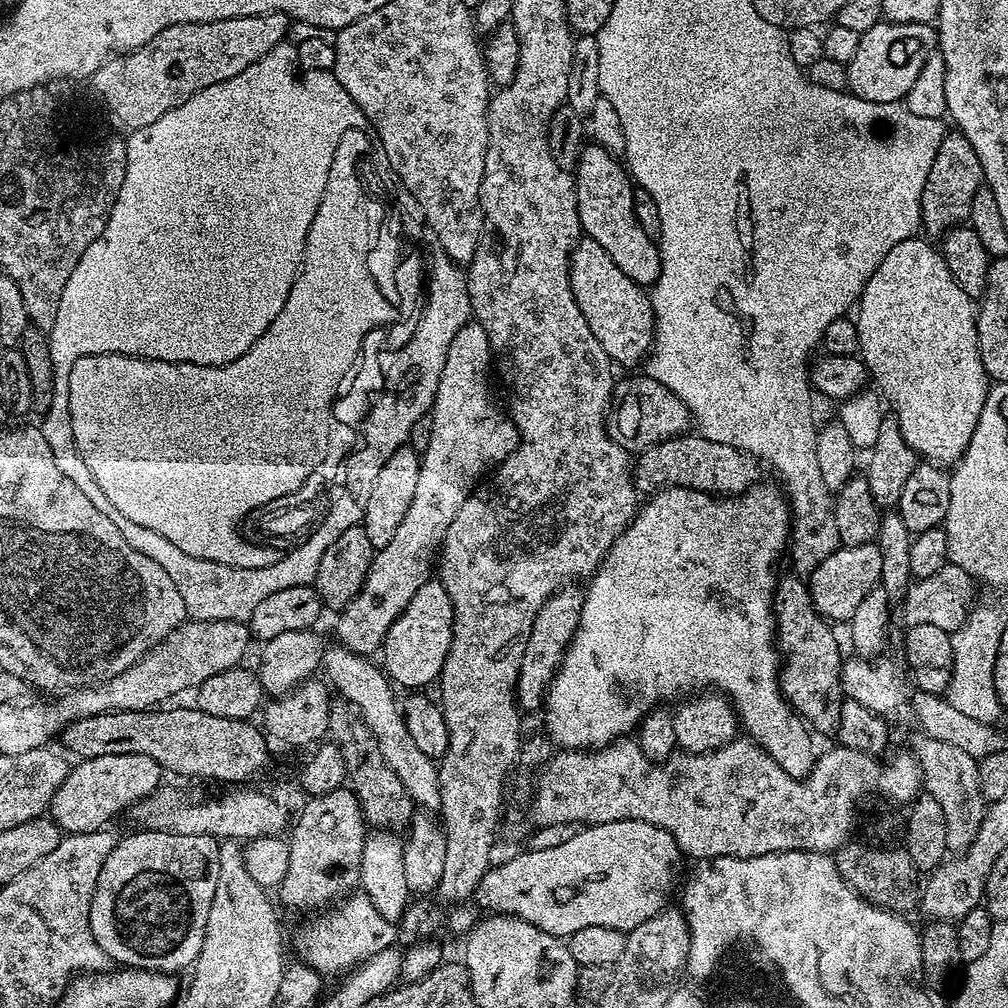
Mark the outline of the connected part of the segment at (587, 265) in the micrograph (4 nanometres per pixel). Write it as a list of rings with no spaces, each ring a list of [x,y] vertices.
[[[587,238],[577,240],[572,248],[568,277],[574,302],[578,302],[582,318],[586,318],[586,326],[590,326],[594,338],[598,338],[598,346],[606,350],[613,365],[636,364],[639,360],[641,363],[652,350],[652,337],[656,330],[651,295],[641,285],[626,278],[598,242]]]

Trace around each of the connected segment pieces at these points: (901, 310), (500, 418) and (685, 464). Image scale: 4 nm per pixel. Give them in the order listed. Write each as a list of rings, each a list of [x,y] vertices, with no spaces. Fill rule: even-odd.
[[[913,238],[906,242],[898,242],[898,246],[894,246],[894,250],[890,250],[890,254],[886,254],[886,258],[882,258],[882,262],[878,262],[878,270],[874,270],[874,274],[870,274],[870,282],[866,282],[854,308],[854,319],[860,343],[858,355],[864,365],[868,367],[868,375],[874,384],[876,380],[877,386],[875,385],[875,387],[878,389],[879,395],[886,401],[891,415],[895,416],[902,438],[906,438],[906,442],[916,452],[917,457],[941,466],[952,466],[964,456],[966,446],[970,446],[970,438],[974,436],[974,426],[978,426],[982,406],[988,397],[990,381],[982,366],[982,358],[978,350],[977,305],[974,303],[973,297],[968,296],[966,290],[962,290],[962,286],[958,286],[958,282],[954,282],[954,277],[950,275],[950,270],[942,258],[939,247],[927,239],[924,239],[925,241],[920,239]]]
[[[466,323],[462,330],[458,330],[458,334],[454,334],[454,342],[450,342],[446,354],[446,366],[442,366],[438,394],[430,413],[433,418],[430,444],[420,458],[418,482],[414,489],[414,498],[410,501],[410,510],[406,510],[406,518],[402,518],[394,538],[390,538],[390,542],[386,542],[386,546],[379,549],[379,558],[373,559],[372,570],[368,573],[359,597],[339,613],[340,621],[336,624],[336,632],[340,635],[339,643],[343,647],[350,648],[353,652],[368,654],[371,653],[371,648],[379,649],[383,645],[385,634],[396,621],[396,614],[406,610],[418,586],[430,579],[431,572],[428,571],[431,568],[433,571],[446,530],[450,530],[450,522],[454,522],[454,514],[458,514],[462,502],[466,502],[472,489],[489,475],[490,470],[499,466],[520,445],[516,423],[492,393],[492,380],[494,384],[494,357],[490,342],[486,338],[486,330],[482,330],[478,323]],[[363,603],[372,605],[364,609]]]
[[[685,434],[663,440],[661,444],[650,446],[639,453],[634,460],[634,483],[637,493],[651,494],[662,488],[693,488],[699,492],[707,492],[717,498],[726,496],[739,497],[757,483],[760,476],[761,461],[748,452],[738,450],[734,446],[726,446],[726,442],[710,442],[710,438],[699,434]]]

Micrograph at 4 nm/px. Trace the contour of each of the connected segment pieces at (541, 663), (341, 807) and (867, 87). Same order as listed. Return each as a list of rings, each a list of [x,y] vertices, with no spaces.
[[[561,586],[556,593],[544,603],[542,610],[534,618],[534,626],[530,626],[530,634],[526,638],[526,654],[522,654],[522,666],[518,670],[516,683],[516,703],[525,713],[541,707],[548,687],[556,676],[557,670],[564,662],[564,652],[572,641],[576,626],[580,621],[580,611],[584,608],[584,592],[576,586]]]
[[[341,786],[305,801],[300,817],[291,825],[292,836],[287,837],[290,867],[278,889],[279,903],[288,908],[323,909],[347,897],[359,885],[366,823],[361,802],[351,787]]]
[[[879,22],[860,34],[858,48],[847,62],[847,91],[866,102],[894,104],[903,101],[923,64],[937,48],[936,29],[932,24]]]

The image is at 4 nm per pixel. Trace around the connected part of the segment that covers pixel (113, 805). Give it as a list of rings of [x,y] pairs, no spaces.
[[[102,754],[102,758],[90,758],[80,760],[69,767],[62,786],[54,794],[50,805],[50,815],[56,821],[61,833],[71,834],[74,832],[99,832],[120,811],[131,809],[139,800],[145,800],[155,788],[161,787],[162,770],[154,758],[146,758],[146,754]]]

